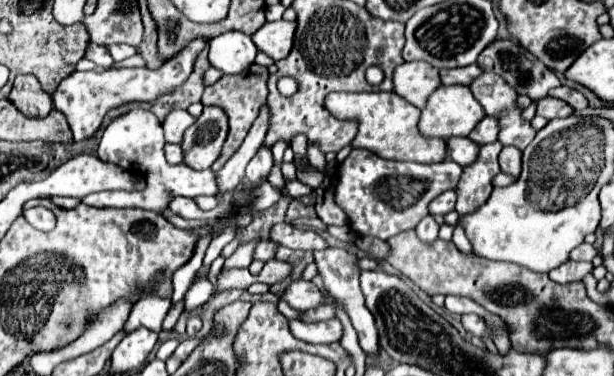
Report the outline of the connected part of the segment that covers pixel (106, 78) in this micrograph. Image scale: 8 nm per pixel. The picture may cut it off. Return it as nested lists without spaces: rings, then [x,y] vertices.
[[[195,39],[195,41],[187,43],[179,55],[167,59],[155,71],[151,71],[147,67],[143,67],[143,69],[113,69],[111,67],[111,69],[87,71],[87,73],[77,71],[59,83],[57,91],[53,93],[53,105],[57,111],[61,111],[67,117],[71,131],[75,135],[75,141],[91,139],[95,135],[95,131],[101,127],[107,111],[133,103],[133,101],[153,103],[155,99],[159,99],[167,93],[173,93],[177,87],[181,87],[187,81],[187,77],[191,75],[193,63],[205,45],[207,45],[207,41],[203,41],[203,39]]]

